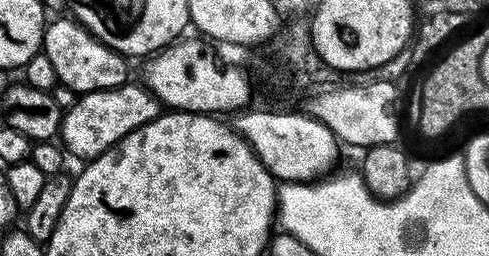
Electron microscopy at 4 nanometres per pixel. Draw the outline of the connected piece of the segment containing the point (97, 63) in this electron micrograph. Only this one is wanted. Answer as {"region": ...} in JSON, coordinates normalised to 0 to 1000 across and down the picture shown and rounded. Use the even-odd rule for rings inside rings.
{"region":[[[102,74],[92,102],[88,215],[104,227],[104,258],[112,258],[119,332],[141,340],[160,367],[245,344],[266,309],[264,266],[256,254],[262,250],[258,223],[196,156],[182,113],[157,90],[155,74],[139,74]]]}

